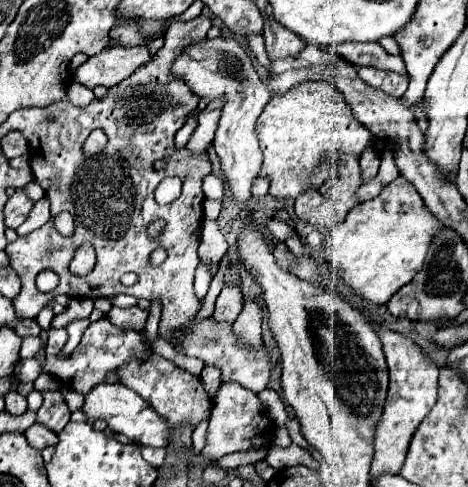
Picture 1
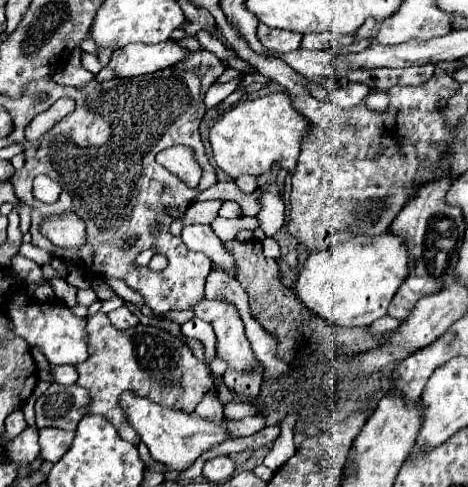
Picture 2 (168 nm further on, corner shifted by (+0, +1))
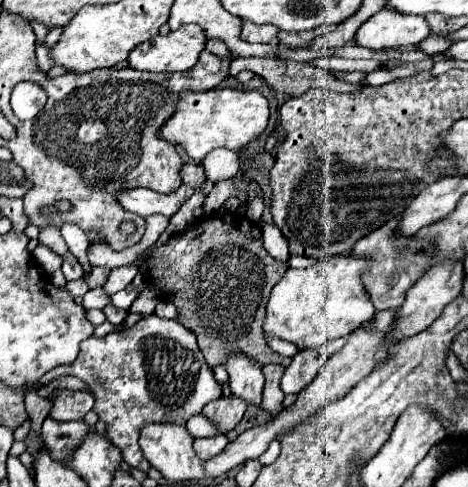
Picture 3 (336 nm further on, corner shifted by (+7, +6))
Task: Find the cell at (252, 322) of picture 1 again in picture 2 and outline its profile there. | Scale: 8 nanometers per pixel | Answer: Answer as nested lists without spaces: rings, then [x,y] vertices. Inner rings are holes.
[[[256,362],[256,364],[258,366],[254,366],[248,372],[236,372],[236,370],[224,372],[226,386],[236,390],[236,392],[240,392],[240,394],[246,394],[248,402],[254,402],[252,398],[258,396],[260,384],[262,384],[262,378],[264,378],[264,366],[262,366],[262,362]]]

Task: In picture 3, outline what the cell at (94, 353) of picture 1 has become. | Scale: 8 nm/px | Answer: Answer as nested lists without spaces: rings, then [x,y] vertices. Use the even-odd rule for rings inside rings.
[[[149,315],[125,331],[85,339],[77,361],[49,371],[41,379],[39,389],[61,375],[75,375],[89,385],[95,395],[93,411],[107,425],[109,441],[121,449],[123,461],[139,471],[151,467],[139,447],[139,433],[147,423],[185,425],[209,401],[221,397],[221,385],[201,357],[195,335],[177,321],[157,315]]]

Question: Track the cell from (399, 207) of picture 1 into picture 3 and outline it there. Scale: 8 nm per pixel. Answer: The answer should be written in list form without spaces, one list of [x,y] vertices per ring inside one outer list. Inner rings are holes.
[[[345,253],[319,261],[307,269],[289,269],[271,291],[263,323],[265,337],[289,341],[299,349],[317,349],[327,341],[353,333],[375,313],[373,303],[361,283],[365,265],[365,259],[353,259]]]

